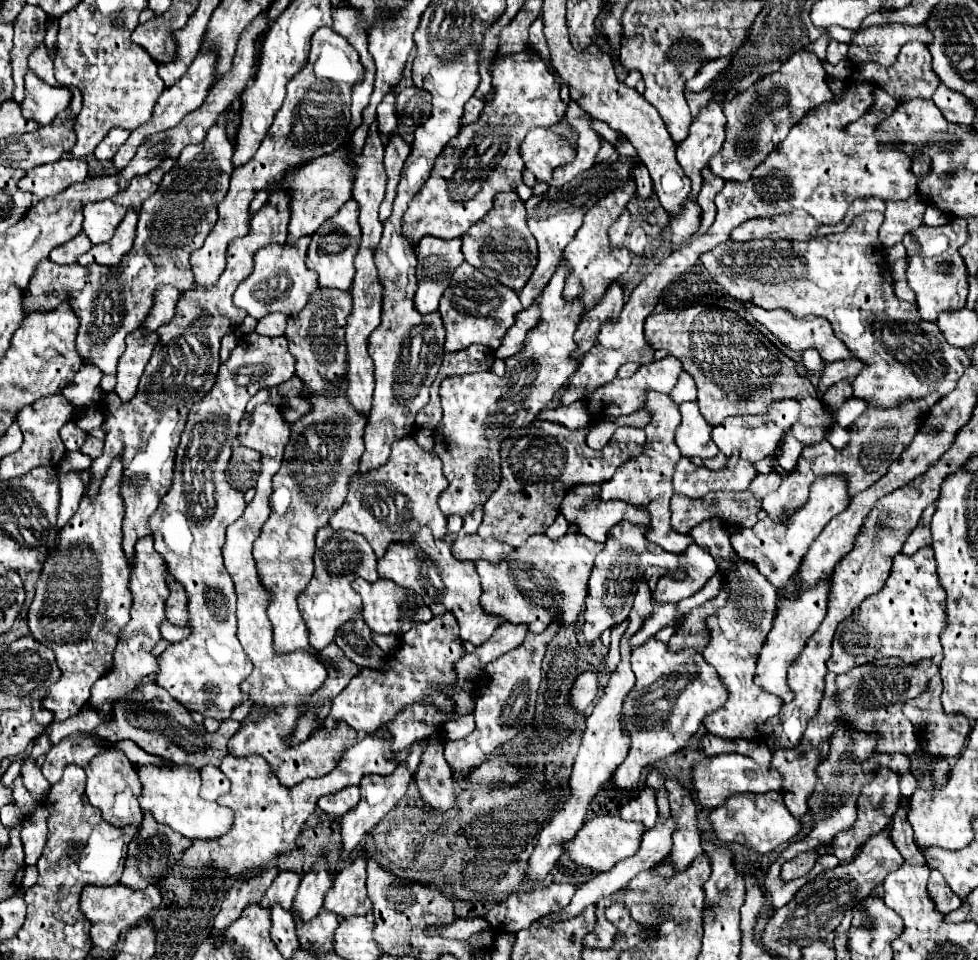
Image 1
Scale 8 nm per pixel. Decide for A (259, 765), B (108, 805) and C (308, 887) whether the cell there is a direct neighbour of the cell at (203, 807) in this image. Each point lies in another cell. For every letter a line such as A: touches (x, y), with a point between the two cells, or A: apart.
A: touches (230, 828)
B: touches (142, 788)
C: apart

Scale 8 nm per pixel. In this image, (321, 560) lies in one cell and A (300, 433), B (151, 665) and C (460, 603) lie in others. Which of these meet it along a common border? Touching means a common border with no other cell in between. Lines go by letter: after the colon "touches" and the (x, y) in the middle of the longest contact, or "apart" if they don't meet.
A: touches (305, 587)
B: apart
C: touches (376, 568)

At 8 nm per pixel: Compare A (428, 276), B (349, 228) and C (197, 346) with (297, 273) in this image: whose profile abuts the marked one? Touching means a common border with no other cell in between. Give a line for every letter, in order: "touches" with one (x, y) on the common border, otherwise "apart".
A: apart
B: touches (307, 266)
C: touches (249, 275)

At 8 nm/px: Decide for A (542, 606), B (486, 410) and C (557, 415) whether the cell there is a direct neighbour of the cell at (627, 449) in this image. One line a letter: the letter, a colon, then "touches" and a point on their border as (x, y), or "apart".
A: touches (528, 538)
B: touches (500, 458)
C: touches (561, 424)

